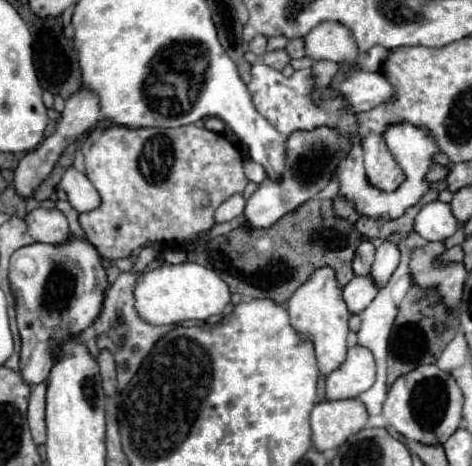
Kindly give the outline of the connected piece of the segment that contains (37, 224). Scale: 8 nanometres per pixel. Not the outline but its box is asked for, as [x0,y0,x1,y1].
[26,208,68,244]

